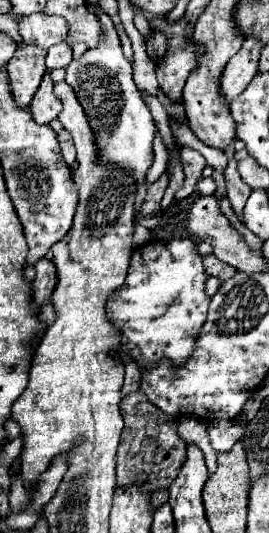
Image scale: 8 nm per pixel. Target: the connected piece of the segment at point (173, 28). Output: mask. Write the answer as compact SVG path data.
M147 16L153 30L161 30L167 36L167 52L157 64L157 78L161 92L171 102L183 100L183 86L193 70L197 70L197 58L203 52L193 40L193 28L187 20L167 24L165 16Z

